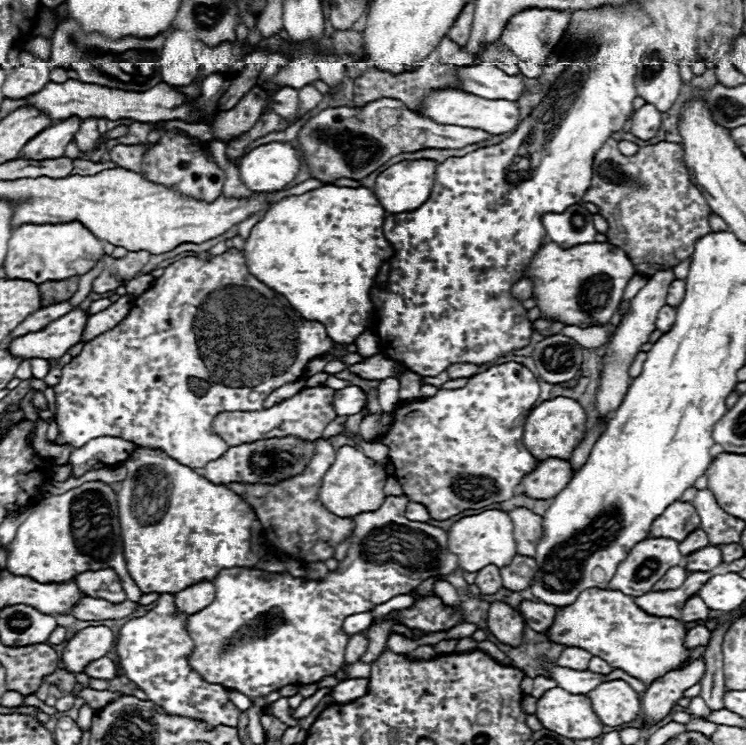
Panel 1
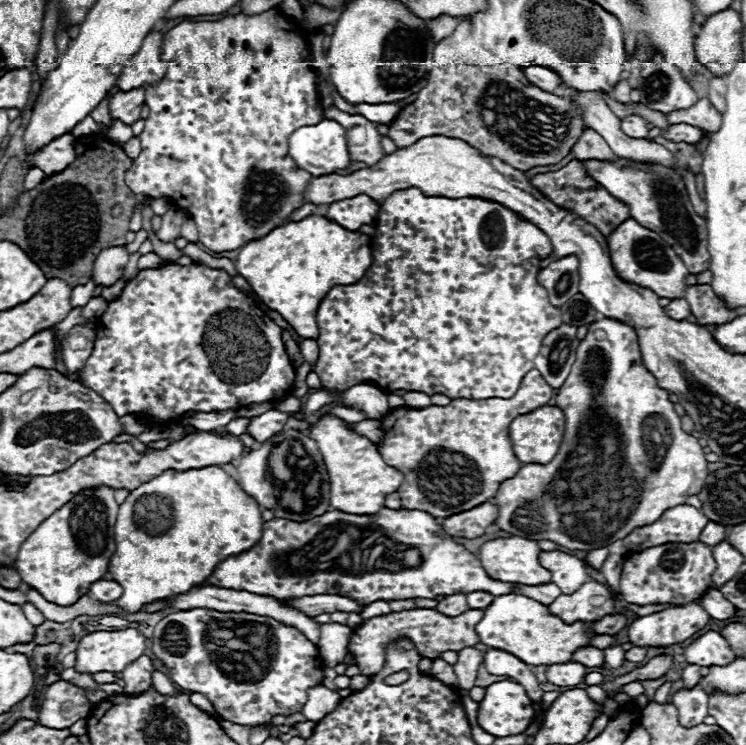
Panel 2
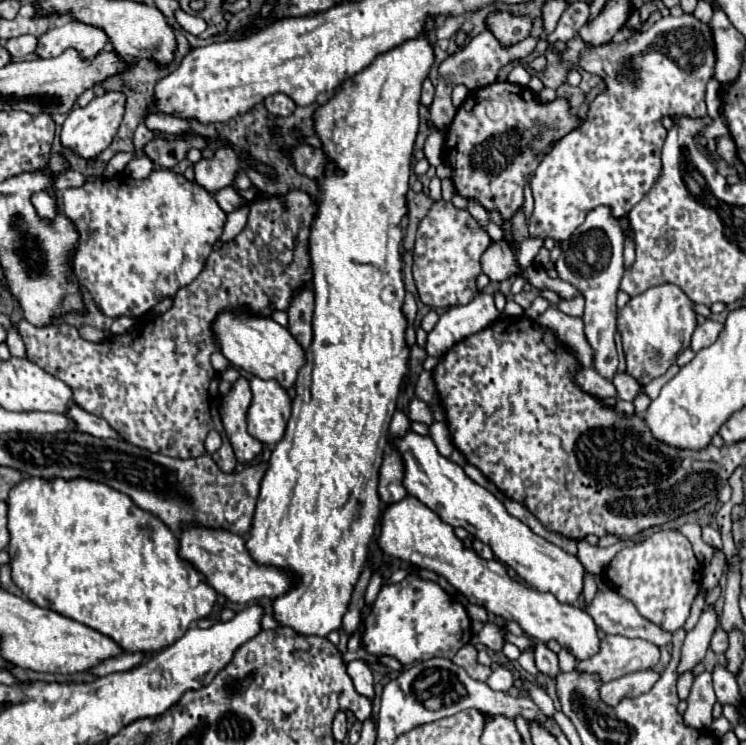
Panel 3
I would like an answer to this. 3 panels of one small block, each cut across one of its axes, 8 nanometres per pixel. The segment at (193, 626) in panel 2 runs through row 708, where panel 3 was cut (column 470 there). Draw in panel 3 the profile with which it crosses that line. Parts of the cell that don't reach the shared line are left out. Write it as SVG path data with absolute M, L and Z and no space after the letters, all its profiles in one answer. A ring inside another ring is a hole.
M434 202L430 212L420 220L420 226L416 230L416 244L414 244L414 280L416 288L420 294L420 300L432 308L450 308L450 306L460 306L468 304L476 296L476 276L480 274L480 256L488 248L490 236L480 228L480 224L466 212L466 210L456 210L452 202Z

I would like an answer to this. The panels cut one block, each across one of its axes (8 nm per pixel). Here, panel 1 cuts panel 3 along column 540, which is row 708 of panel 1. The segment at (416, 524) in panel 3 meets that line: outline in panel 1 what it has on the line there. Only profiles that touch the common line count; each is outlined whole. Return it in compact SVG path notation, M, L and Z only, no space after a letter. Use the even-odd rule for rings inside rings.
M624 680L602 682L588 698L600 722L612 728L636 720L642 710L640 694Z

